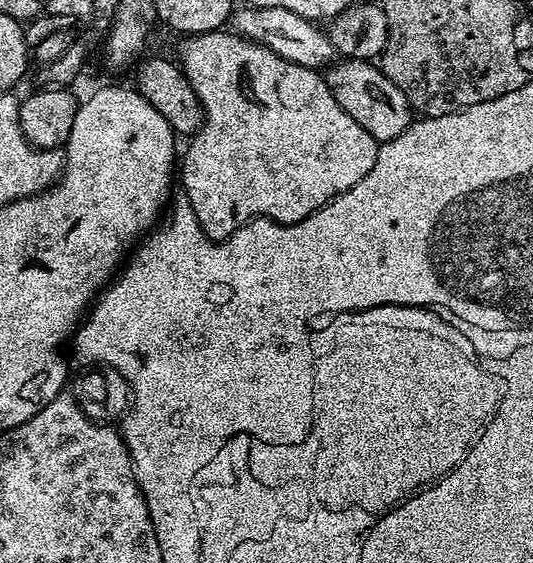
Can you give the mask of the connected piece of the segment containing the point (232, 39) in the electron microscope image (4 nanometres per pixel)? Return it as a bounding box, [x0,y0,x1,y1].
[180,28,379,240]

